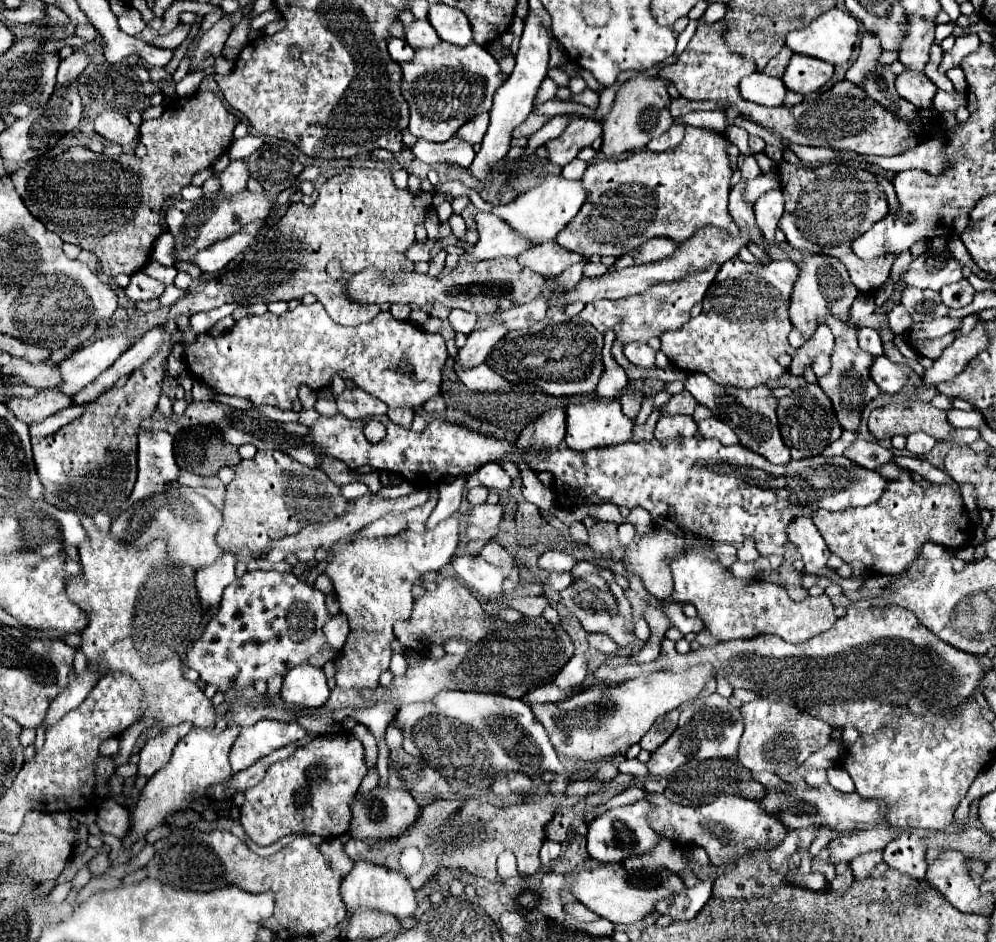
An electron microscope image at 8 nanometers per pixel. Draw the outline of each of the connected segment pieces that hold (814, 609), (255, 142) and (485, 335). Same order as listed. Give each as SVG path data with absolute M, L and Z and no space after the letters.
M688 551L686 555L674 559L670 567L674 575L674 593L670 601L692 603L716 641L778 635L784 641L798 643L826 631L838 619L834 615L834 605L826 593L820 597L808 595L802 601L792 601L784 585L734 579L728 569L724 569L718 561L712 561L704 553Z
M246 135L242 139L236 139L228 151L228 157L230 161L236 161L236 159L244 159L248 155L252 155L258 147L262 145L262 137L254 137L254 135Z
M498 323L488 325L486 329L472 331L468 335L466 345L462 349L458 349L456 365L462 369L472 369L472 367L480 365L492 351L492 347L498 343L498 339L502 339L506 333L508 333L508 329Z

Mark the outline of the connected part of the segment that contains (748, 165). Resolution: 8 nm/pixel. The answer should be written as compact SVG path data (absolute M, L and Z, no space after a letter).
M748 155L748 157L744 159L744 163L742 163L742 167L740 167L740 173L742 173L742 177L744 177L746 181L750 181L750 179L754 179L754 177L760 175L760 167L758 167L758 163L756 163L756 159L754 159L752 155Z

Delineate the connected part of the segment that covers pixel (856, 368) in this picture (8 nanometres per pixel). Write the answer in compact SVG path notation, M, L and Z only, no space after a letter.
M844 325L842 331L836 335L836 347L832 353L832 369L828 375L818 379L818 385L822 391L830 397L834 415L838 417L842 429L846 431L856 431L860 423L862 409L880 393L878 385L870 379L870 365L874 357L870 357L866 351L858 347L858 331L852 325Z

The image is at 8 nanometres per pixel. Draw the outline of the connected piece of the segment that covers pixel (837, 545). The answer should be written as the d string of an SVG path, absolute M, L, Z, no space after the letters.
M906 473L896 481L888 481L878 503L846 511L818 509L812 519L834 555L842 557L846 563L858 559L870 573L882 575L902 573L918 557L918 551L926 541L958 549L968 545L968 537L972 535L972 521L960 495L954 495L948 485L922 487Z

